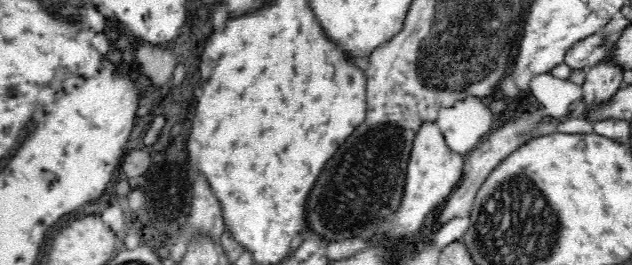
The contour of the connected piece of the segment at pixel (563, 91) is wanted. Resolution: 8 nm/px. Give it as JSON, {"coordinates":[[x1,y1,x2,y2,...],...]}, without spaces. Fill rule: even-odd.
{"coordinates":[[549,73,534,76,529,81,528,92,543,106,530,113,529,121,539,123,545,118,561,119,569,115,569,106,581,100,581,85,557,79]]}

